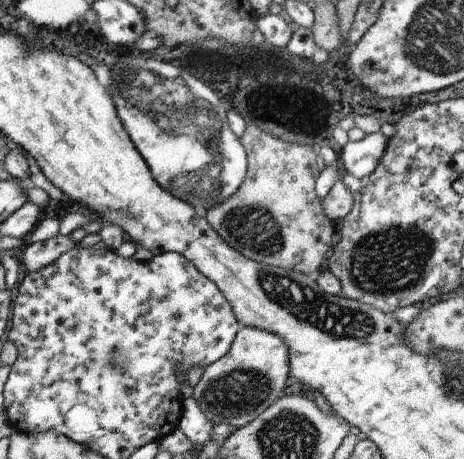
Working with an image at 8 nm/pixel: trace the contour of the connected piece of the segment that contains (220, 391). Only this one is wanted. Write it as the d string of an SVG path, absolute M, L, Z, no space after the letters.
M245 326L239 330L227 354L205 368L192 398L215 425L224 421L239 429L258 418L280 398L290 383L289 370L285 340L267 330Z

